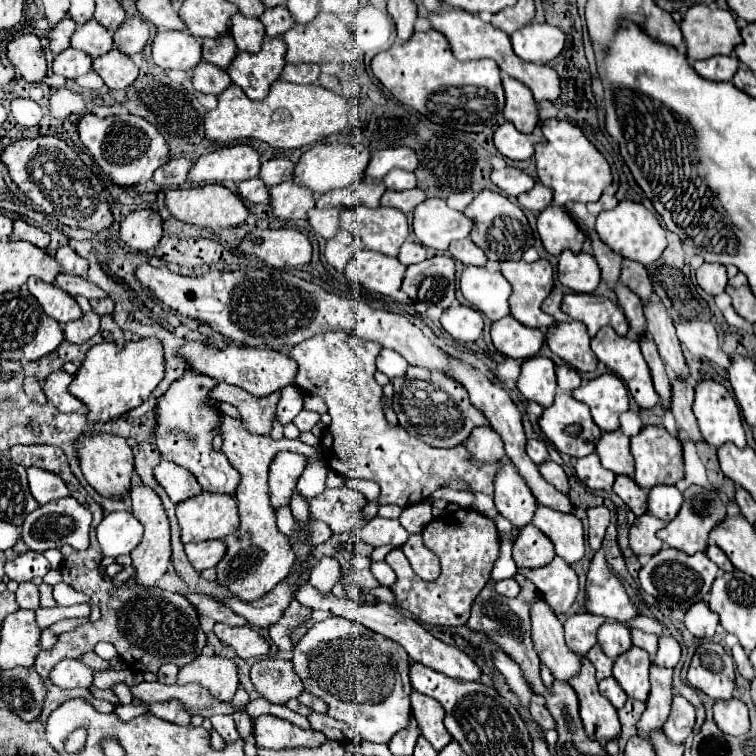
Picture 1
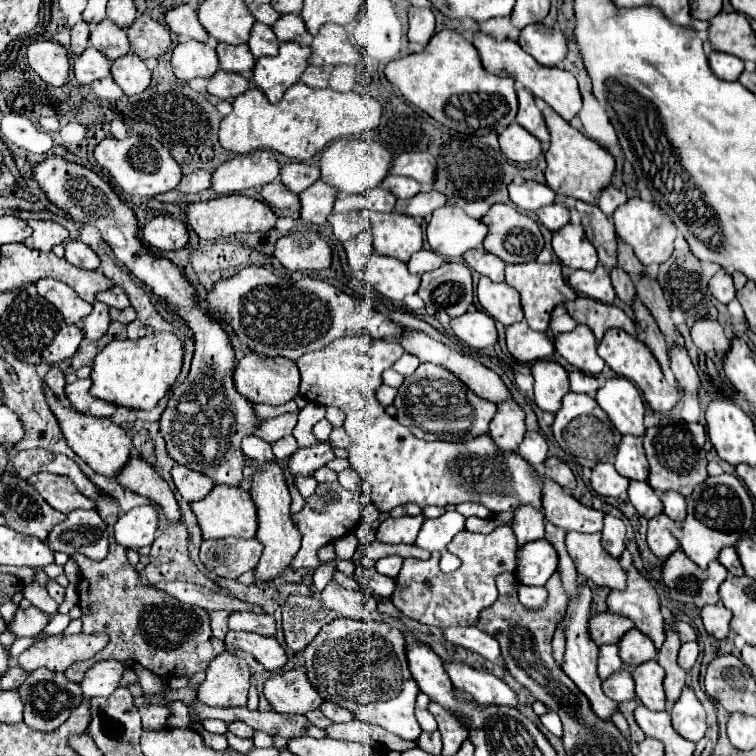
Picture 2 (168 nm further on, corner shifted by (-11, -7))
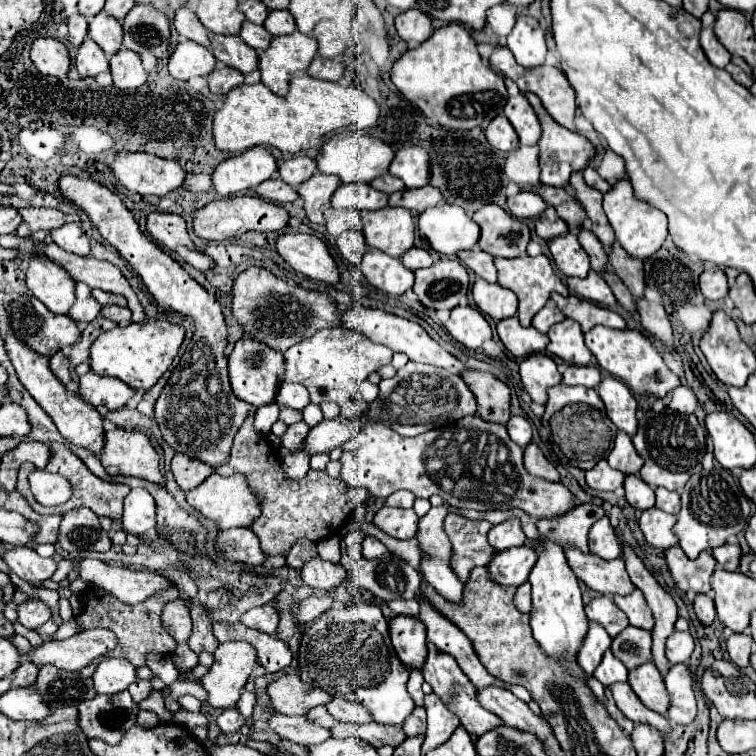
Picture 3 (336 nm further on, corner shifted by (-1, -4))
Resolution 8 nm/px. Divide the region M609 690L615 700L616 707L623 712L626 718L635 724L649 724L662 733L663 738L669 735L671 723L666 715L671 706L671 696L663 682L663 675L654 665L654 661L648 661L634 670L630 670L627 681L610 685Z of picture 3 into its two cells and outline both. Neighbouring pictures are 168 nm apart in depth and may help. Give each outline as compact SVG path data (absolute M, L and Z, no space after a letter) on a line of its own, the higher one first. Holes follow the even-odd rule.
M648 661L630 670L627 682L646 708L662 716L667 715L671 706L671 696L663 682L663 675L654 665L654 661Z
M627 681L610 685L609 690L615 700L616 707L623 712L626 718L635 724L649 724L662 733L663 738L669 735L671 723L666 716L646 708L642 701L635 695Z

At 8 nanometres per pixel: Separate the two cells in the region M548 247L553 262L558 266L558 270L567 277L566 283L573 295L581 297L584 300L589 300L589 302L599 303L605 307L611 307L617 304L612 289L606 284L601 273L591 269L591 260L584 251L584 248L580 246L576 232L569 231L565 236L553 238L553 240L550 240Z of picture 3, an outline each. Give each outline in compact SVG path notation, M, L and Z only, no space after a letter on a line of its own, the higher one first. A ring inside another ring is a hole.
M569 231L565 236L557 236L548 244L553 262L566 277L585 278L591 269L591 260L576 237Z
M590 269L585 278L567 277L567 286L573 295L605 307L617 304L612 289L606 284L601 273Z

